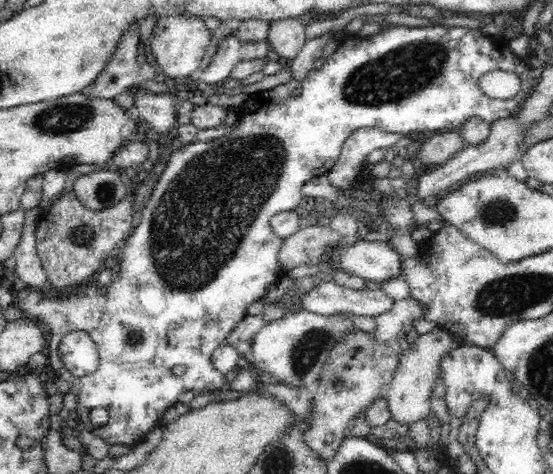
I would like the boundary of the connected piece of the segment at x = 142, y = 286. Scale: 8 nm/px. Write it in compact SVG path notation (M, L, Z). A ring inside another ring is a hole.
M383 27L377 35L369 35L361 37L357 34L349 35L343 42L338 43L338 49L326 59L325 65L321 69L314 68L309 71L307 79L300 83L300 96L293 96L292 90L297 89L299 82L291 79L285 84L278 85L272 89L259 91L249 95L249 98L244 101L240 107L238 120L235 124L235 129L229 135L223 135L219 139L212 141L193 141L189 145L180 147L177 151L172 151L169 156L169 161L165 170L155 183L154 190L150 196L147 205L142 210L140 223L134 228L131 236L127 237L122 243L122 255L120 256L119 272L113 284L107 287L105 293L98 291L98 286L93 279L90 285L83 287L83 291L79 293L69 293L67 295L47 295L47 292L41 290L27 291L27 287L20 290L17 297L17 305L24 311L27 317L37 317L47 329L49 329L49 361L51 370L57 376L67 379L70 383L71 392L76 395L78 405L76 412L78 413L79 423L89 430L91 433L102 437L110 445L131 445L139 444L150 430L161 424L163 414L171 405L175 405L178 401L179 395L183 391L197 391L199 393L212 392L214 389L227 388L227 375L221 373L214 368L212 364L212 353L219 347L225 345L225 338L229 332L243 319L247 313L246 309L250 303L257 300L263 300L267 295L269 286L277 284L282 279L282 275L286 275L278 261L278 253L282 248L284 238L279 237L270 228L270 217L284 211L294 210L300 203L303 203L304 194L302 193L303 183L319 177L319 175L327 175L328 171L335 165L335 162L340 156L345 141L353 135L353 131L363 129L363 127L377 127L382 131L388 133L399 133L401 135L419 133L425 130L438 131L441 129L454 130L456 127L461 127L471 119L481 119L484 123L490 125L496 119L503 119L509 117L513 110L519 108L529 97L532 91L535 80L529 77L531 73L531 66L525 60L517 58L515 54L509 49L507 40L504 37L497 38L496 36L487 36L479 30L467 29L467 27ZM501 69L502 71L509 71L515 73L520 79L522 85L519 93L510 100L493 100L483 93L478 81L481 80L487 73ZM71 331L83 331L91 336L91 339L98 347L99 363L95 373L91 375L78 378L62 370L60 361L59 345L61 339L71 333ZM174 367L183 367L185 369L181 374L173 372ZM95 407L104 407L109 411L109 419L103 426L93 426L89 424L89 413Z

